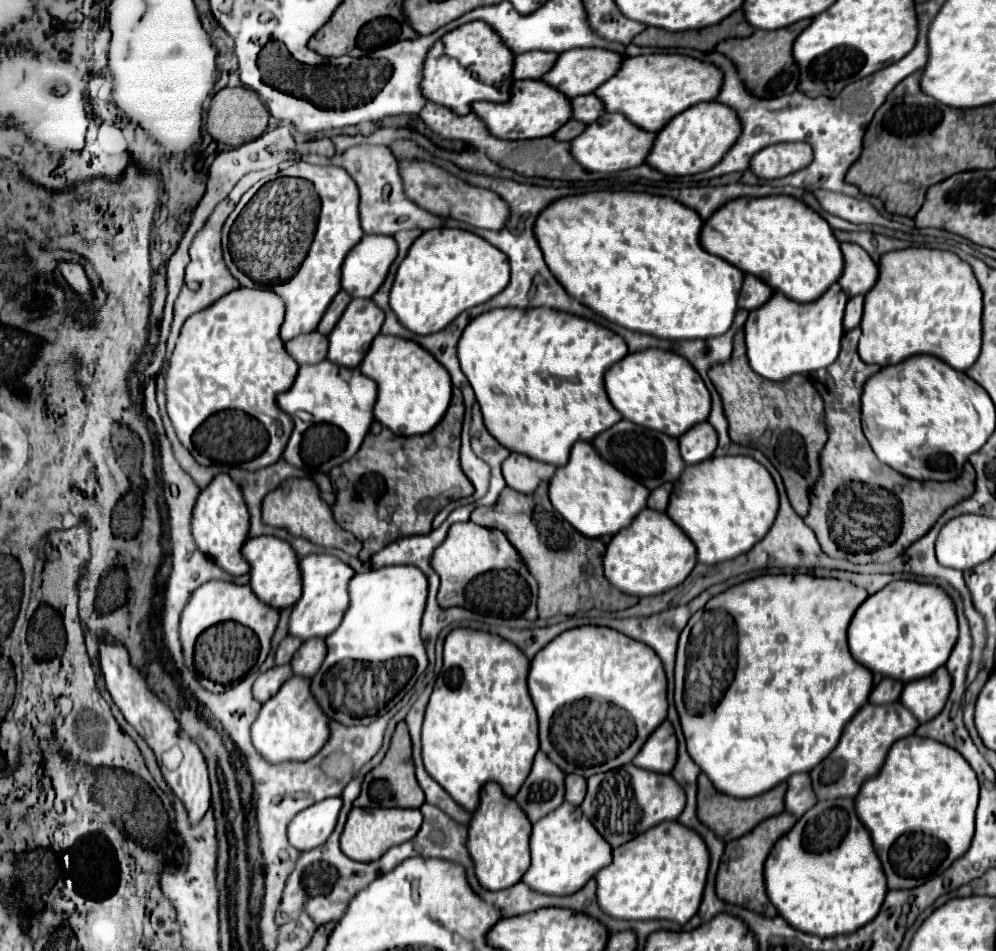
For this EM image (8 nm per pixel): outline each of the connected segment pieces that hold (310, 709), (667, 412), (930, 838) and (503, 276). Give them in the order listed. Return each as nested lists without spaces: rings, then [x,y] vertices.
[[[296,676],[286,680],[278,694],[262,704],[262,710],[252,724],[252,744],[270,764],[304,762],[312,758],[328,740],[328,718],[324,718],[324,712],[316,706],[316,700],[308,690],[308,682],[308,678]]]
[[[658,348],[640,350],[616,362],[604,378],[612,406],[638,426],[668,432],[678,438],[710,414],[710,392],[700,374],[678,354]]]
[[[912,734],[892,744],[882,770],[862,784],[854,802],[860,822],[872,836],[874,850],[888,878],[888,888],[908,890],[936,878],[936,874],[942,874],[944,870],[948,870],[948,866],[952,866],[956,858],[966,854],[974,834],[978,780],[976,772],[968,766],[968,762],[964,762],[964,758],[960,758],[960,754],[956,754],[956,750],[936,740],[918,738]]]
[[[436,228],[418,236],[410,246],[392,284],[390,308],[410,332],[434,334],[444,330],[464,310],[500,294],[508,280],[508,258],[498,248],[460,228]]]

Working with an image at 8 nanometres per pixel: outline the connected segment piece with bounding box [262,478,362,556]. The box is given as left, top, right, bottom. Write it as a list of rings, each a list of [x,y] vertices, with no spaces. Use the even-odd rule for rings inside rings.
[[[306,478],[286,480],[276,490],[266,494],[266,498],[262,502],[262,522],[268,524],[268,526],[286,528],[292,536],[306,538],[306,540],[310,540],[318,546],[340,548],[350,556],[358,556],[358,552],[362,550],[362,544],[350,532],[336,526],[332,512],[330,512],[330,506],[320,498],[318,486],[312,480],[306,480]]]

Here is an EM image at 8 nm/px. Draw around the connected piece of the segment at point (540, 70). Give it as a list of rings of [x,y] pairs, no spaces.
[[[524,52],[514,58],[514,80],[540,80],[548,72],[558,54],[552,52]]]

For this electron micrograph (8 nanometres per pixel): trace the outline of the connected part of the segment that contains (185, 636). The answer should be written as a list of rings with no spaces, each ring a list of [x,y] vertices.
[[[210,580],[206,584],[202,584],[188,600],[188,604],[182,610],[180,616],[180,644],[182,644],[183,655],[186,666],[189,670],[194,669],[194,642],[198,636],[218,624],[218,622],[226,622],[226,620],[234,620],[242,626],[248,626],[256,632],[256,636],[260,638],[260,662],[264,662],[264,658],[270,652],[270,638],[274,634],[274,628],[278,624],[278,610],[266,606],[264,602],[260,602],[254,592],[250,590],[250,586],[238,586],[232,582],[222,582],[222,580]]]

